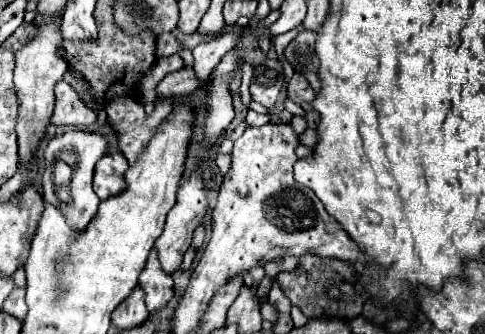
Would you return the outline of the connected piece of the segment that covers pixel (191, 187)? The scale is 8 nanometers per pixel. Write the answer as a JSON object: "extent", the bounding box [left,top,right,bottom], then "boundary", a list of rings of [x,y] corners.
{"extent":[154,170,208,274],"boundary":[[[196,170],[180,188],[178,188],[178,198],[176,198],[176,204],[174,208],[168,212],[166,216],[166,226],[164,226],[164,232],[160,234],[160,238],[156,240],[154,244],[154,250],[158,254],[158,260],[160,260],[160,266],[172,274],[180,268],[182,264],[182,256],[184,252],[190,248],[190,240],[192,240],[192,232],[194,228],[202,222],[202,216],[206,212],[206,194],[208,194],[208,188],[206,188],[206,180],[202,178],[202,172]]]}

